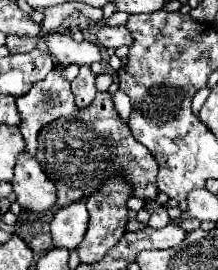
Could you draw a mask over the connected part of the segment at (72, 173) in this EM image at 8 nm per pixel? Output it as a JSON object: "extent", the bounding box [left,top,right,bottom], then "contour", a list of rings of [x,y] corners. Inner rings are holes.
{"extent":[35,92,157,208],"contour":[[[99,92],[87,108],[79,108],[73,116],[57,118],[43,126],[37,140],[39,148],[35,160],[57,188],[57,208],[87,198],[111,178],[131,182],[133,196],[137,198],[147,200],[157,196],[157,162],[143,144],[135,142],[127,122],[119,118],[109,92]]]}

